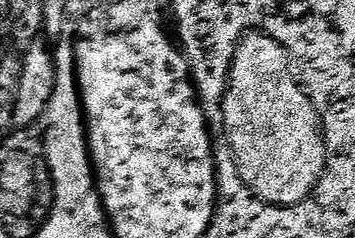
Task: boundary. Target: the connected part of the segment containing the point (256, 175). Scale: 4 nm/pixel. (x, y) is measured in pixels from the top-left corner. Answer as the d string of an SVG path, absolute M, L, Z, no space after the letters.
M250 32L233 51L230 80L226 82L221 115L224 116L226 136L234 156L235 173L249 190L263 194L275 206L294 206L312 195L315 184L312 178L321 178L328 165L327 148L324 147L324 129L319 112L309 97L307 89L294 76L291 54L284 46L267 34Z

